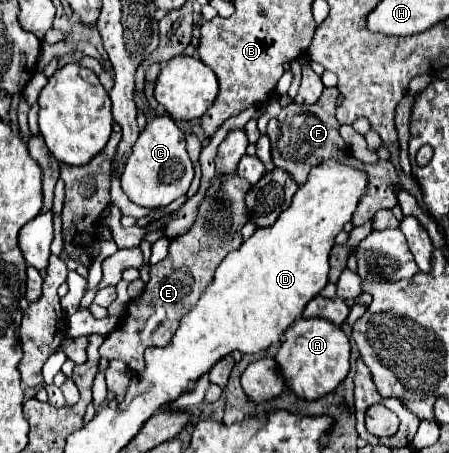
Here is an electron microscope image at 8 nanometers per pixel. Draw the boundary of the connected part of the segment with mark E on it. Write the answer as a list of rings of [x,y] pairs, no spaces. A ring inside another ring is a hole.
[[[239,176],[213,178],[213,186],[207,192],[205,202],[201,204],[193,228],[187,234],[173,238],[167,258],[149,268],[151,278],[145,286],[145,292],[137,300],[131,300],[131,308],[127,308],[121,326],[105,336],[105,342],[99,348],[101,358],[121,360],[135,374],[143,374],[145,348],[167,346],[167,342],[171,342],[183,314],[191,312],[191,306],[195,306],[199,294],[203,294],[203,290],[211,284],[213,272],[219,262],[231,250],[237,250],[241,246],[241,228],[247,224],[245,194],[249,188],[251,184]],[[149,318],[155,318],[155,322],[147,324]]]

